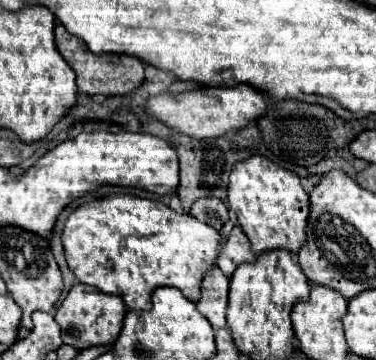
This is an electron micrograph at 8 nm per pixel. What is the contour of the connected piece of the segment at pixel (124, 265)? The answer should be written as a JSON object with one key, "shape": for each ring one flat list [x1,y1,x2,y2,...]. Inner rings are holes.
{"shape":[[109,195,77,207,65,221,61,235,65,259,73,275,103,293,119,295,129,309,149,309,155,287,175,287,191,301,199,299,199,281,219,255,219,233,189,213,177,213,161,201,135,195]]}

